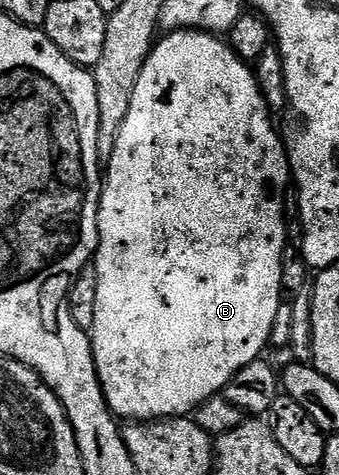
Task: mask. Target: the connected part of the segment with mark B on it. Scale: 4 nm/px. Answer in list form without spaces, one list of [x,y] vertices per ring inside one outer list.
[[[187,29],[185,31],[171,31],[163,34],[155,42],[150,56],[146,59],[144,69],[140,73],[140,81],[136,81],[136,89],[132,93],[132,105],[128,105],[128,117],[124,117],[124,125],[120,125],[120,137],[116,137],[116,149],[112,149],[112,161],[105,164],[104,182],[102,185],[102,197],[98,201],[98,249],[92,266],[98,270],[98,284],[96,285],[96,321],[92,332],[92,346],[94,348],[94,364],[98,370],[98,380],[102,386],[104,397],[108,401],[111,411],[115,416],[126,421],[157,421],[159,419],[172,419],[175,417],[189,416],[208,397],[225,392],[228,381],[244,369],[244,365],[251,359],[259,358],[262,353],[262,343],[270,343],[272,325],[276,321],[276,309],[284,302],[282,289],[282,255],[287,249],[286,240],[286,186],[292,183],[290,159],[286,156],[286,145],[283,136],[278,135],[274,123],[270,120],[271,108],[262,95],[258,84],[258,77],[254,74],[253,66],[247,60],[234,52],[225,38],[201,29]]]

